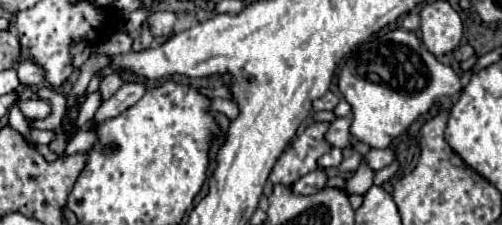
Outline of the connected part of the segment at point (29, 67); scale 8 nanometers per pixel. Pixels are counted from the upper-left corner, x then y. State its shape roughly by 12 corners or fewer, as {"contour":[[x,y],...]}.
{"contour":[[33,59],[17,65],[21,85],[35,87],[45,81]]}

